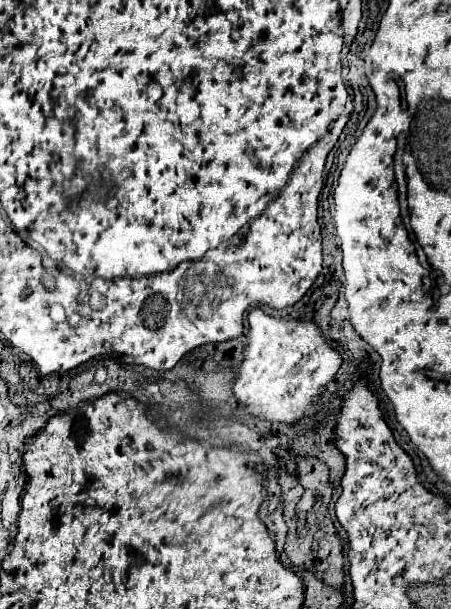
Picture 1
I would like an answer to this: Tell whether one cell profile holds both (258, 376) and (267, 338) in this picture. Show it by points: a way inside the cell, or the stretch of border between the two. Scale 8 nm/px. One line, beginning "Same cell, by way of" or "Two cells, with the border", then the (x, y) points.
Same cell, by way of (261, 366)

